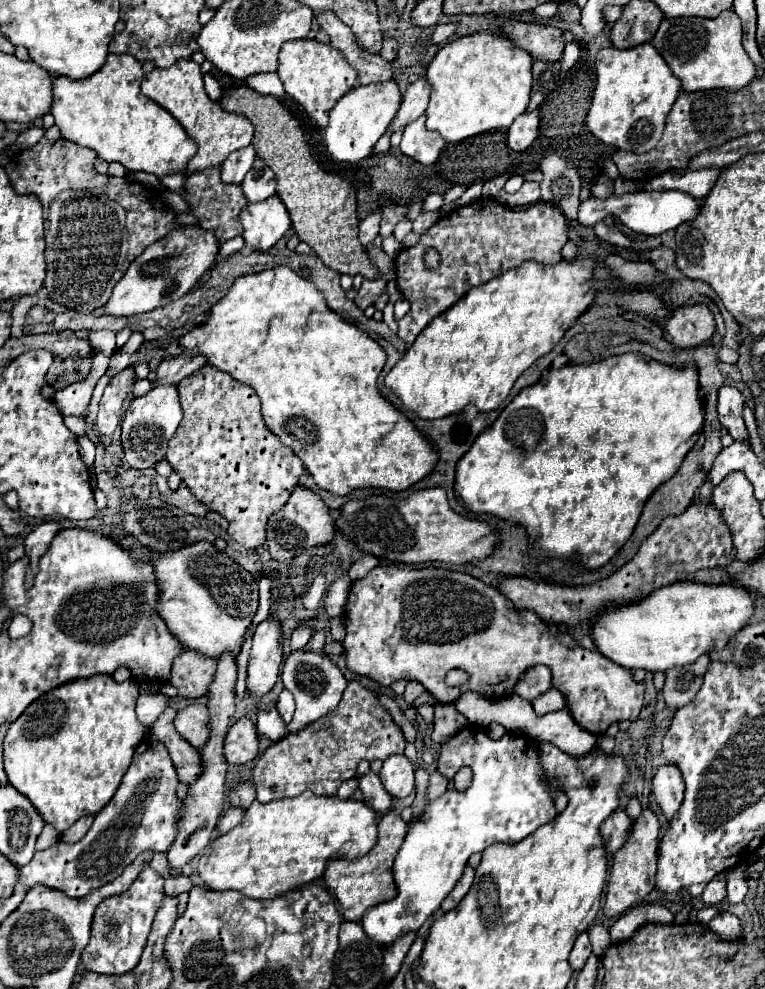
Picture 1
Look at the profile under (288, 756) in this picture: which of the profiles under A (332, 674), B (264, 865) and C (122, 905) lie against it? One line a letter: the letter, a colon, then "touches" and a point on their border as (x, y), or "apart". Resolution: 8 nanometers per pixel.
A: touches (321, 716)
B: touches (296, 795)
C: apart

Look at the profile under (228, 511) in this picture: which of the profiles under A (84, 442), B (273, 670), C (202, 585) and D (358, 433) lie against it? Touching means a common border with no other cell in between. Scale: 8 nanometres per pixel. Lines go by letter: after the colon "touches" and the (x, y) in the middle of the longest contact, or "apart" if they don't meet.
A: apart
B: apart
C: apart
D: touches (261, 412)

